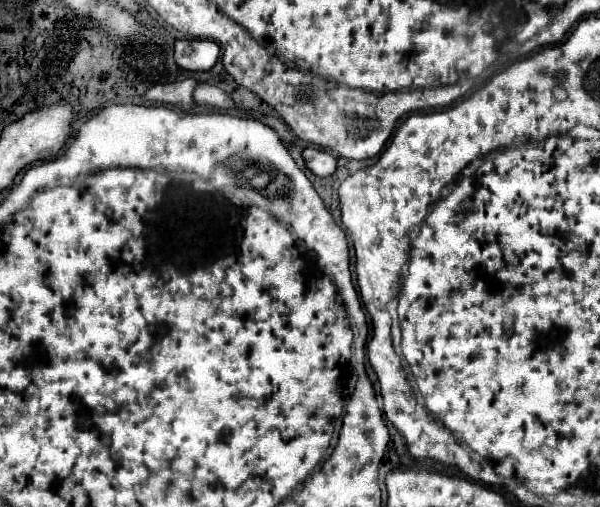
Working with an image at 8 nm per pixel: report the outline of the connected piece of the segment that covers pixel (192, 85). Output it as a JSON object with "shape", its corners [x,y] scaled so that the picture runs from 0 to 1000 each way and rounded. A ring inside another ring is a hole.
{"shape":[[[308,154],[308,158],[288,162],[288,166],[262,166],[242,189],[252,201],[282,205],[282,209],[292,209],[305,221],[315,221],[325,213],[325,201],[322,201],[325,174],[328,174],[328,158]]]}

